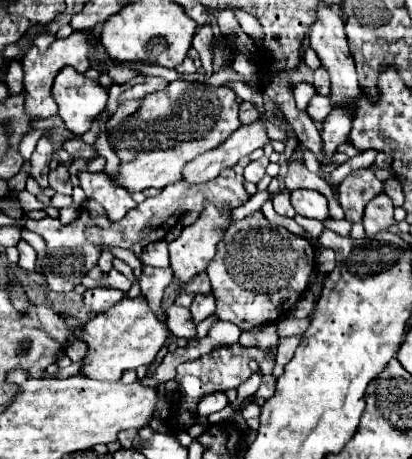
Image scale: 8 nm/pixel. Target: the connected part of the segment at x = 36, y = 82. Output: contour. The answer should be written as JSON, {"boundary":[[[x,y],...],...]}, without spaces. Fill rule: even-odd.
{"boundary":[[[83,29],[83,31],[73,31],[67,39],[55,39],[53,45],[49,45],[49,49],[45,53],[39,53],[39,49],[29,49],[23,55],[23,59],[21,59],[23,71],[25,71],[23,85],[25,85],[25,93],[27,93],[25,109],[33,117],[45,119],[45,117],[51,117],[57,113],[57,103],[53,101],[53,95],[51,95],[55,75],[67,65],[75,67],[79,73],[85,73],[91,67],[91,53],[95,51],[97,43],[99,43],[99,37],[93,33],[93,29]]]}

